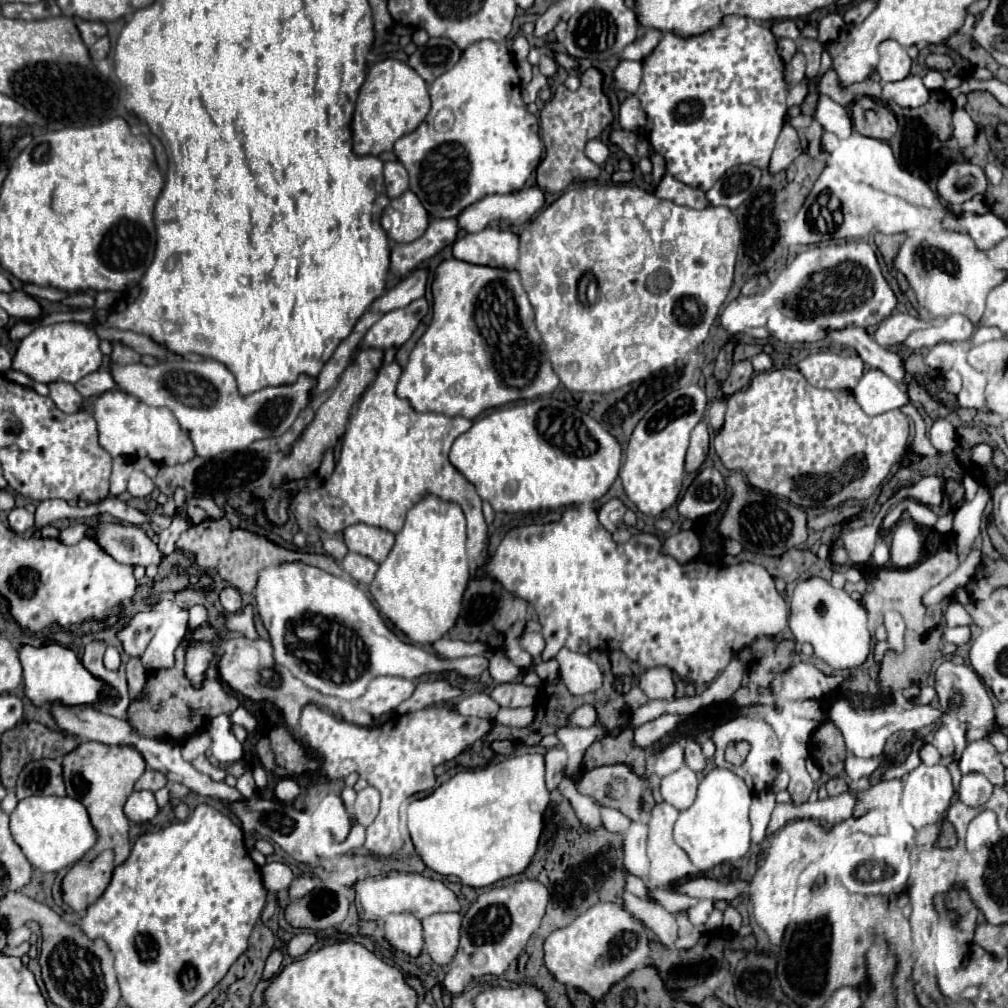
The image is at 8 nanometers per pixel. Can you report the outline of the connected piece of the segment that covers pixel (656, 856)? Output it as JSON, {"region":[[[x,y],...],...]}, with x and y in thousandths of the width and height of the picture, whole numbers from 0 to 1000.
{"region":[[[656,796],[646,804],[646,810],[644,810],[644,835],[642,835],[642,849],[644,849],[644,855],[646,855],[646,859],[644,859],[644,879],[646,881],[664,881],[664,879],[691,867],[691,863],[686,857],[684,849],[668,833],[668,817],[670,817],[672,810],[674,810],[674,804],[670,804],[662,796]]]}

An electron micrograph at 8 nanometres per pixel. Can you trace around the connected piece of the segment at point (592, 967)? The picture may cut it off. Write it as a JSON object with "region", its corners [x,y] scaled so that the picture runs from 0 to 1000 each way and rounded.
{"region":[[[598,895],[574,907],[563,921],[551,923],[541,933],[541,958],[553,974],[570,978],[590,992],[604,982],[606,976],[636,960],[646,950],[642,921],[622,905],[620,899]]]}

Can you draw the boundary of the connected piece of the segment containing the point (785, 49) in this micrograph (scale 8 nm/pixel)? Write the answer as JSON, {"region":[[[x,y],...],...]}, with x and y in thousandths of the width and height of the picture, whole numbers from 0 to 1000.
{"region":[[[773,38],[773,56],[779,60],[779,62],[783,62],[785,58],[787,58],[787,54],[791,52],[791,46],[789,46],[789,42],[787,40],[783,40],[783,38]]]}

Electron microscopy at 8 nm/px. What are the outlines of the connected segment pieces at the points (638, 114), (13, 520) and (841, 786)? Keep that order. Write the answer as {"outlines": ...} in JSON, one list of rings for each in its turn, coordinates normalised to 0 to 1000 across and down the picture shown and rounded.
{"outlines":[[[[630,95],[622,97],[616,103],[616,109],[614,109],[614,123],[618,125],[618,129],[636,131],[638,125],[640,125],[640,121],[642,121],[642,113],[638,111],[634,99]]],[[[13,504],[9,508],[9,522],[15,528],[27,528],[33,524],[33,510],[25,504]]],[[[832,770],[832,772],[824,772],[822,776],[820,776],[820,786],[822,786],[822,790],[830,790],[830,788],[836,788],[836,786],[840,786],[840,776]]]]}

